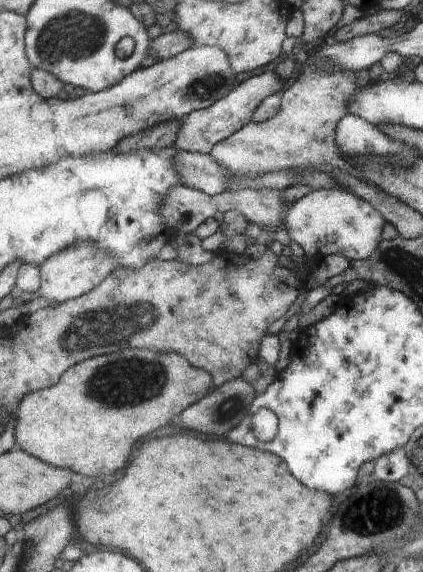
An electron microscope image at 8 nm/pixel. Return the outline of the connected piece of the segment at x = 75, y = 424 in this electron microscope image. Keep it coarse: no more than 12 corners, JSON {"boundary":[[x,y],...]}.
{"boundary":[[127,348],[24,398],[21,449],[78,478],[129,464],[209,396],[181,354]]}

